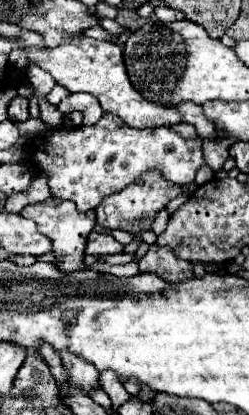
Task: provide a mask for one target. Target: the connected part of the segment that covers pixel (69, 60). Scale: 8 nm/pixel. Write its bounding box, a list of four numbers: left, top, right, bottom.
[26,36,176,128]

